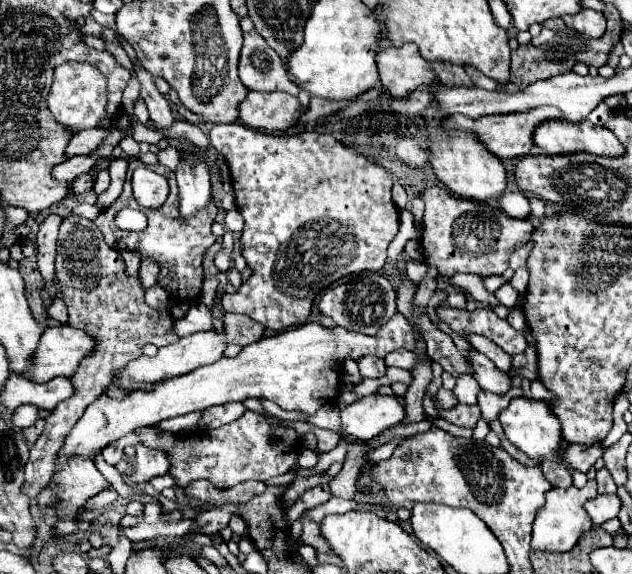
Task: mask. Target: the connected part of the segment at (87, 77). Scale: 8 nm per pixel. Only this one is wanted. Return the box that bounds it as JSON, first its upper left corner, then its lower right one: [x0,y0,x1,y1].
[47,61,107,133]

